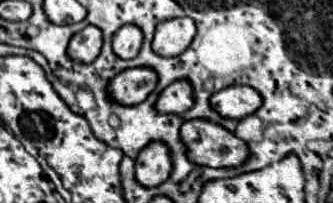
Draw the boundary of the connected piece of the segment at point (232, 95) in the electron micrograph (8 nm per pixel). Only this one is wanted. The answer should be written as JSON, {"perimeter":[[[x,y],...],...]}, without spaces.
{"perimeter":[[[225,87],[211,95],[211,107],[223,117],[243,119],[261,107],[261,95],[253,87]]]}

